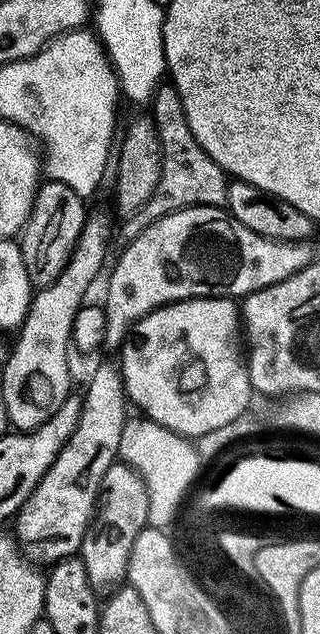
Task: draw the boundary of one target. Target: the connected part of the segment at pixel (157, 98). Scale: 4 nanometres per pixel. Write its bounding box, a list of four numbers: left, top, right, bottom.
[145,83,227,219]

